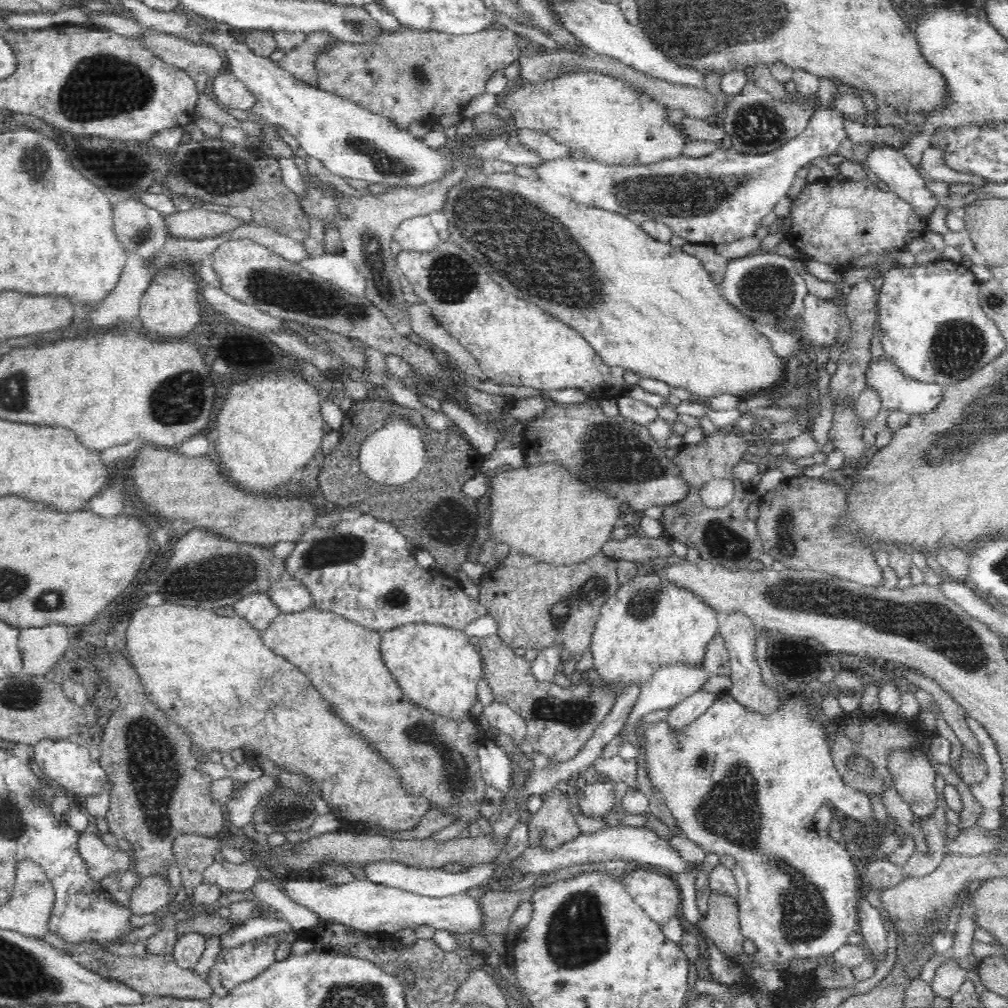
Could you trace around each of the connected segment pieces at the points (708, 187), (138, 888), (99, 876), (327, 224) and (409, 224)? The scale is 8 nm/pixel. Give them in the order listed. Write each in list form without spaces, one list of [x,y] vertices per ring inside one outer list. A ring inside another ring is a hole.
[[[834,106],[817,110],[806,123],[807,127],[794,140],[770,154],[742,154],[732,147],[717,148],[702,158],[680,156],[643,165],[609,165],[585,157],[581,160],[573,157],[552,160],[548,164],[540,163],[532,170],[556,194],[566,196],[580,206],[598,206],[598,209],[627,217],[638,226],[646,220],[662,222],[674,235],[687,242],[718,245],[753,236],[761,227],[762,218],[774,212],[776,204],[786,198],[786,192],[802,166],[809,165],[816,157],[827,158],[838,154],[840,146],[848,142],[848,120]]]
[[[161,876],[144,878],[131,890],[127,909],[134,916],[160,914],[164,907],[170,907],[174,901],[174,890]]]
[[[83,832],[78,839],[77,849],[82,857],[86,874],[92,882],[100,883],[110,871],[126,871],[131,864],[131,853],[112,851],[102,843],[99,834]]]
[[[310,173],[303,176],[305,184],[305,193],[299,196],[301,210],[308,219],[314,219],[322,223],[324,227],[324,242],[323,247],[326,254],[342,255],[343,254],[343,239],[341,232],[341,204],[345,200],[345,196],[329,182],[323,182],[317,175]]]
[[[428,216],[415,217],[402,222],[393,238],[404,250],[423,254],[434,250],[441,243],[438,232]]]

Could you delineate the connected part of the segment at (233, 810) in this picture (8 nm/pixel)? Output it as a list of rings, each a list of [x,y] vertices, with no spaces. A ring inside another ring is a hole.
[[[263,777],[252,783],[247,783],[245,789],[239,793],[234,790],[231,801],[226,805],[228,822],[237,828],[243,830],[245,826],[254,821],[254,810],[258,802],[265,796],[272,794],[278,781],[274,777],[264,779]]]

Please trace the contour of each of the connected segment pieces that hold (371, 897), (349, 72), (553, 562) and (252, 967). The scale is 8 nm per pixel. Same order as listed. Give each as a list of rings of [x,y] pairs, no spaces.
[[[358,879],[348,884],[332,884],[322,880],[292,880],[284,884],[283,893],[292,902],[315,914],[320,921],[335,922],[372,935],[376,932],[396,934],[404,928],[416,929],[419,926],[432,926],[456,934],[466,934],[481,925],[479,904],[466,893],[430,898]]]
[[[492,24],[474,34],[455,35],[433,30],[412,30],[400,26],[396,32],[383,31],[370,46],[337,42],[337,45],[318,54],[318,88],[355,102],[358,106],[394,121],[407,129],[414,120],[418,122],[431,116],[460,114],[468,103],[485,91],[487,78],[496,69],[507,69],[519,60],[515,33],[502,24]]]
[[[557,464],[504,470],[491,479],[491,540],[508,544],[514,554],[525,554],[550,566],[578,564],[600,553],[612,538],[616,520],[624,514],[616,497],[590,490]]]
[[[272,935],[254,942],[246,942],[240,948],[224,950],[217,956],[206,981],[213,995],[224,997],[236,986],[248,982],[275,964],[274,952],[278,948]]]

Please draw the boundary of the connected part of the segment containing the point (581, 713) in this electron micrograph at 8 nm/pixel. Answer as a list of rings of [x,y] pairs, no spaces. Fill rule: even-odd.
[[[497,634],[479,638],[477,651],[483,660],[483,679],[491,686],[495,702],[506,704],[516,712],[527,723],[527,741],[534,751],[557,763],[574,761],[583,752],[600,724],[611,714],[616,695],[622,692],[618,685],[593,687],[587,678],[577,678],[570,689],[556,683],[538,683],[530,674],[531,664],[523,656],[514,655],[514,649]]]

